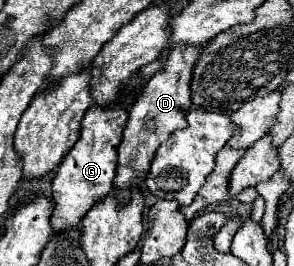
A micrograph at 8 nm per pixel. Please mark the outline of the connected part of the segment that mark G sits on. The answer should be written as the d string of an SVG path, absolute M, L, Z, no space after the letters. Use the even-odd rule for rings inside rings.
M108 106L106 110L90 108L88 114L82 118L80 140L66 154L66 158L58 166L56 176L52 180L54 210L50 216L50 226L54 234L62 234L78 226L80 220L94 204L98 204L102 198L112 194L118 142L122 140L120 136L122 136L126 118L128 118L128 106Z

